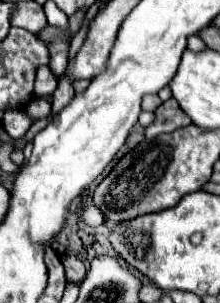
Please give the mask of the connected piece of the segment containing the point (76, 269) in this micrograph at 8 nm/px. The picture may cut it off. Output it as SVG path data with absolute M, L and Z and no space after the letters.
M65 255L63 257L63 265L65 265L65 273L67 273L69 281L75 281L75 283L83 281L83 277L85 277L85 265L77 257Z

